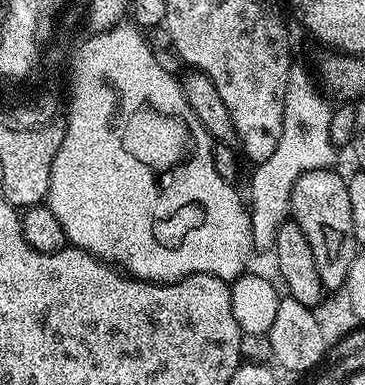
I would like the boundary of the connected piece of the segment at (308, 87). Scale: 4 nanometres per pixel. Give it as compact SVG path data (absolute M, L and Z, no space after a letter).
M294 65L286 85L286 109L282 121L282 137L271 157L255 164L252 184L246 191L252 217L252 246L257 252L271 252L276 246L278 229L289 218L291 190L303 174L311 170L335 168L336 147L332 144L332 107L306 68Z

